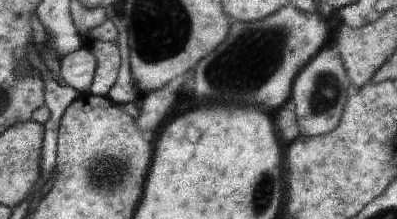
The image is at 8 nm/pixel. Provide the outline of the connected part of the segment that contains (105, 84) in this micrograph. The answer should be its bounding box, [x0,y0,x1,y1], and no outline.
[91,40,122,97]

